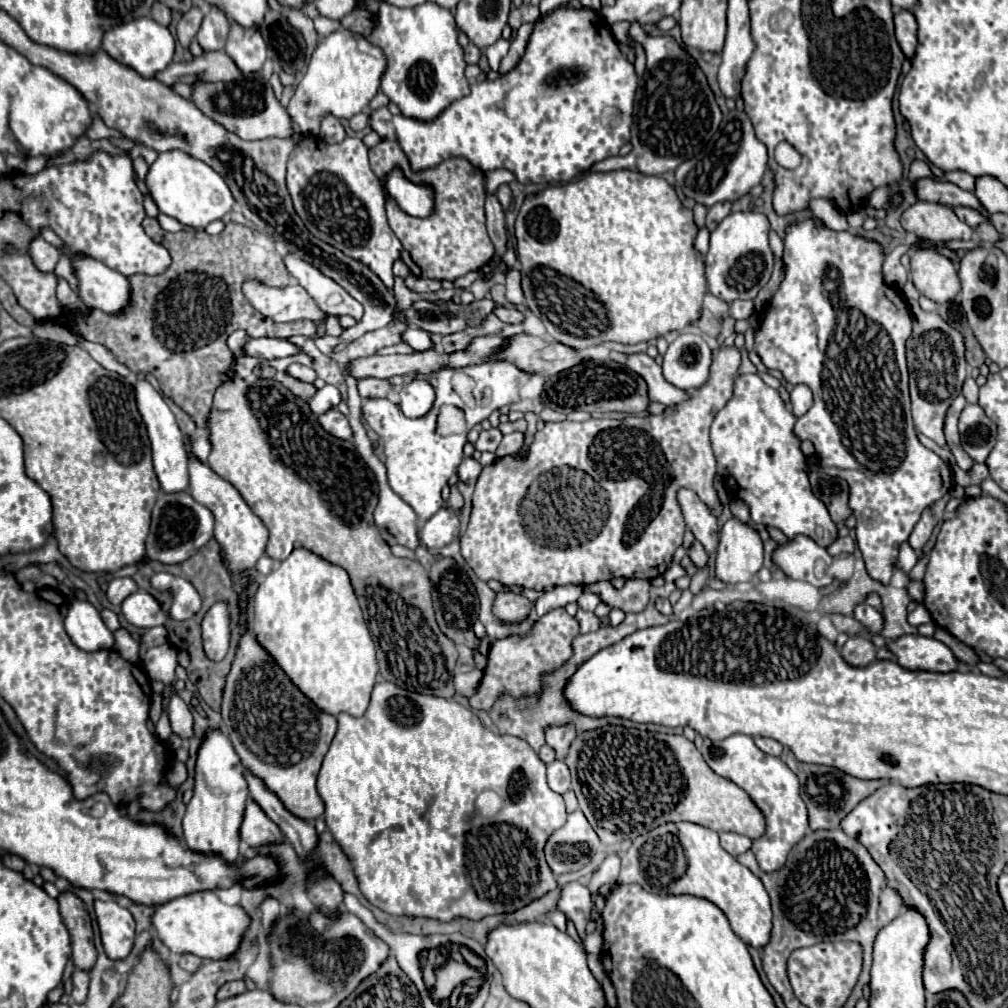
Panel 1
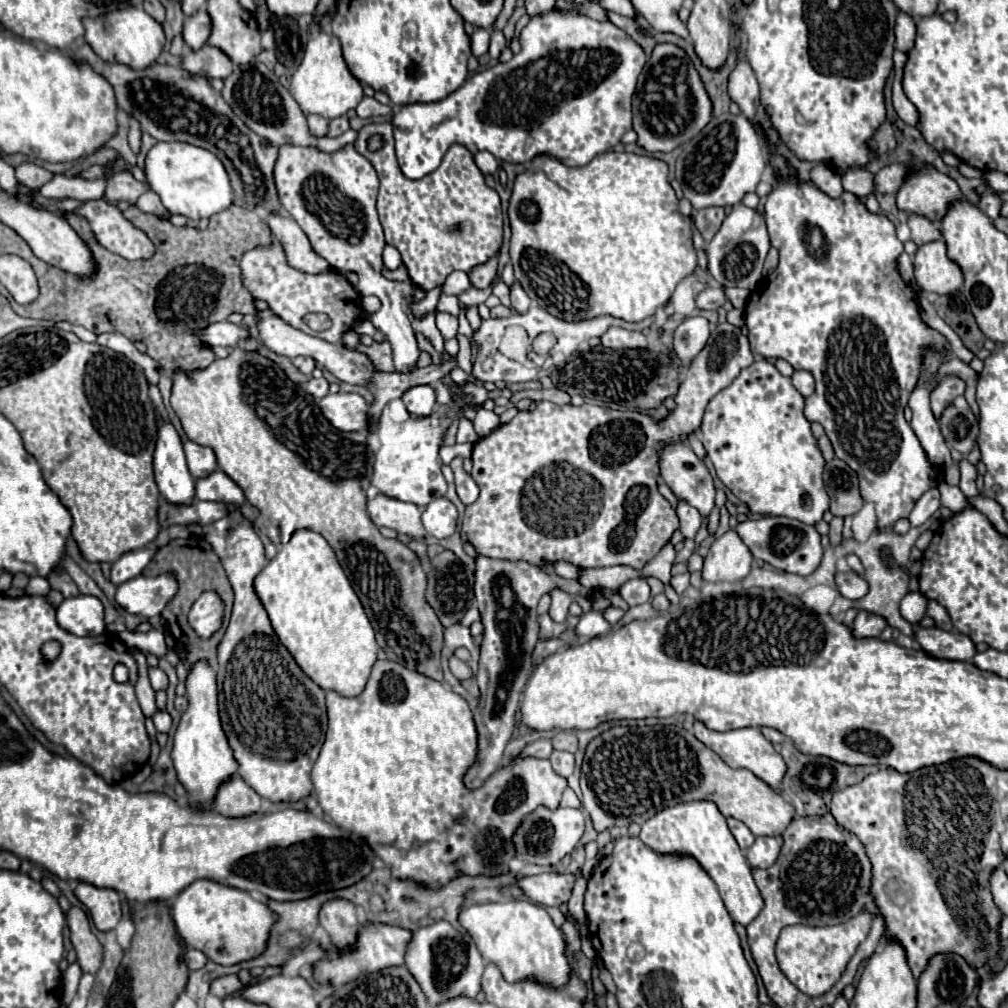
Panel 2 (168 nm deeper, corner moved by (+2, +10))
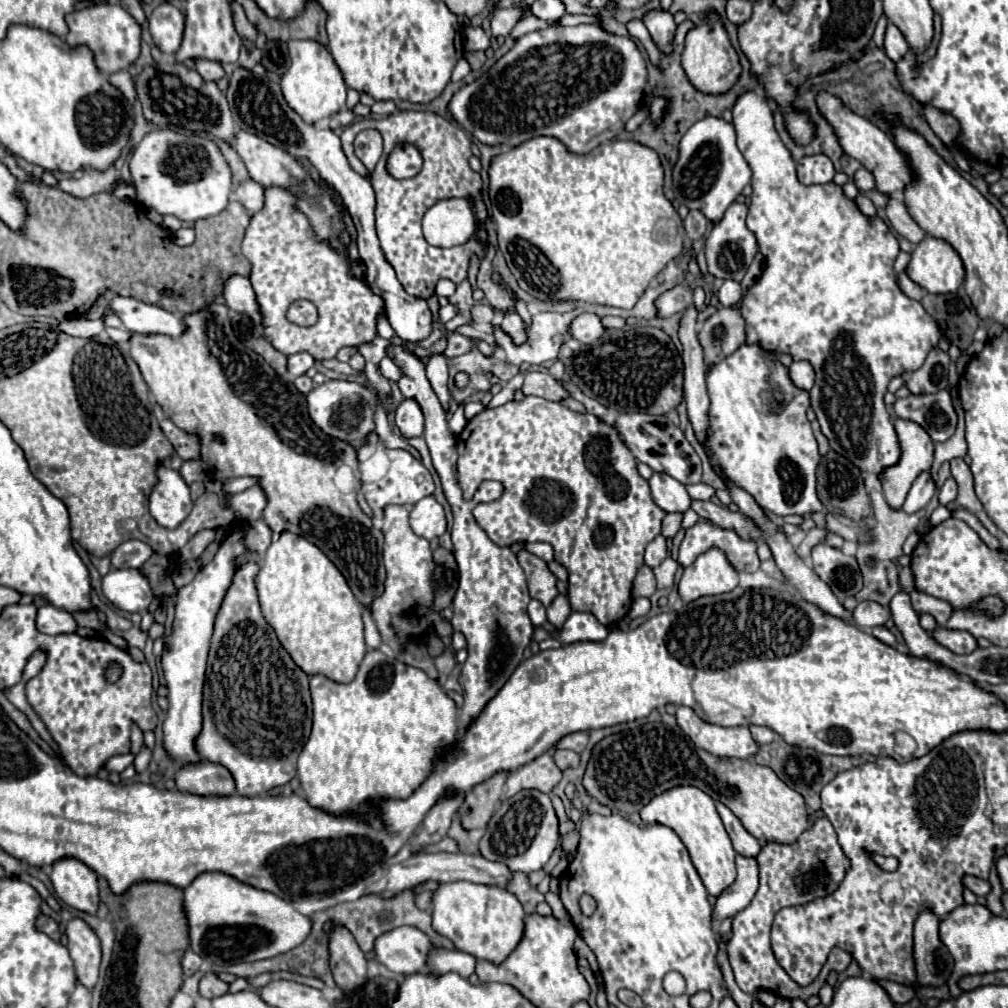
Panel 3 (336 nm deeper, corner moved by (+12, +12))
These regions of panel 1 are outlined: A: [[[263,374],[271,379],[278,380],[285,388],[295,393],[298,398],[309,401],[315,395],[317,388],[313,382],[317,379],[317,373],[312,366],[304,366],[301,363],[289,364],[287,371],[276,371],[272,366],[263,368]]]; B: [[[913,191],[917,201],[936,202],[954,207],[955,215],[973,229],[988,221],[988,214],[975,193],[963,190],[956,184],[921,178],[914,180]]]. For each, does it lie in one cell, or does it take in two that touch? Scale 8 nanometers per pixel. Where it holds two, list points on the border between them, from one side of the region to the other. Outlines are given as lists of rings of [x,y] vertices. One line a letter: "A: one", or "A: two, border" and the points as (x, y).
A: two, border (285, 371), (297, 379), (311, 383)
B: two, border (954, 207), (959, 205), (975, 207), (985, 214)

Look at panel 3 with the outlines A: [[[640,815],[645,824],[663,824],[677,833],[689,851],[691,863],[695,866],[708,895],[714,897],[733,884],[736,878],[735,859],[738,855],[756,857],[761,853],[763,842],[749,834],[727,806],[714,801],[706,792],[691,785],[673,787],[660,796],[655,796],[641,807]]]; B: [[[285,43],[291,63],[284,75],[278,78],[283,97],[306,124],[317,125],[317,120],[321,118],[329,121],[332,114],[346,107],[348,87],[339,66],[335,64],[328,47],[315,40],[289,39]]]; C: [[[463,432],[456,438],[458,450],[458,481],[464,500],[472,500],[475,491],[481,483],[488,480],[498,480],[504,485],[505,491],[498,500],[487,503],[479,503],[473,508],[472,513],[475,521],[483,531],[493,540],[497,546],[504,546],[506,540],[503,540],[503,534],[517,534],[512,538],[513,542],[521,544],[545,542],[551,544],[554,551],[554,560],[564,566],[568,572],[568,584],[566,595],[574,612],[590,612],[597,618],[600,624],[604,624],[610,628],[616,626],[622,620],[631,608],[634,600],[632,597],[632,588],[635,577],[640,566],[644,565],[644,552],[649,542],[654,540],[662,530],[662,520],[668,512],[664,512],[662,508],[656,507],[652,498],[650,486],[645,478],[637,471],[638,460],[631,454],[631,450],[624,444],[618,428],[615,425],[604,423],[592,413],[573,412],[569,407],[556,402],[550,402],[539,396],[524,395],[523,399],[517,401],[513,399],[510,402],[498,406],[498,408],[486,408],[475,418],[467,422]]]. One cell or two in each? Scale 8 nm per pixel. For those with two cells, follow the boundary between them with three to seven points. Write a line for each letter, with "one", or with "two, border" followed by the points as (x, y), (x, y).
A: two, border (715, 801), (716, 812), (720, 817), (732, 847), (738, 854)
B: one
C: one

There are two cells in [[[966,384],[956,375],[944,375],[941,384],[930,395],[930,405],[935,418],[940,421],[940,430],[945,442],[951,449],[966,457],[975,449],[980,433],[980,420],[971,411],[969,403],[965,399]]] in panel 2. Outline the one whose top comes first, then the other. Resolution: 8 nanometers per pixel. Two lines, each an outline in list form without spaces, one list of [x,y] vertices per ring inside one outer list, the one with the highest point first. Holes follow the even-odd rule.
[[[944,375],[941,384],[930,395],[931,409],[938,421],[946,407],[953,402],[954,398],[964,395],[965,390],[966,384],[963,380],[956,378],[956,375]]]
[[[965,395],[957,396],[940,418],[940,430],[951,449],[966,457],[975,449],[980,433],[980,420],[971,411]]]

